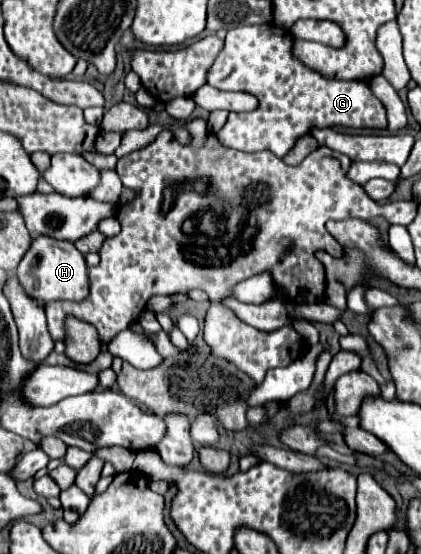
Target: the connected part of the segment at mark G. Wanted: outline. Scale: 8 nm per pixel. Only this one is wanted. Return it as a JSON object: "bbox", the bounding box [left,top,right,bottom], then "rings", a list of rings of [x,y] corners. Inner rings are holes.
{"bbox":[208,24,386,158],"rings":[[[270,24],[230,30],[222,52],[208,70],[208,84],[218,90],[248,92],[258,98],[256,110],[230,112],[224,128],[216,134],[224,146],[242,152],[270,150],[282,158],[296,144],[296,138],[308,134],[310,128],[386,128],[386,110],[364,82],[322,78],[292,56],[290,34]]]}

